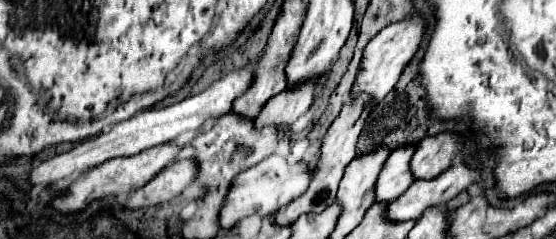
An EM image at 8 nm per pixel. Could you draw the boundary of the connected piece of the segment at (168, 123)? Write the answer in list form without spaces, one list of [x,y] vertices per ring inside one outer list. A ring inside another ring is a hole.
[[[251,65],[243,67],[243,69],[235,69],[231,73],[227,73],[223,79],[215,81],[211,87],[207,87],[203,93],[199,95],[191,95],[167,109],[159,109],[159,111],[141,111],[135,117],[121,121],[117,125],[113,125],[109,131],[87,139],[83,143],[79,143],[75,149],[55,155],[39,165],[35,165],[35,169],[31,171],[31,183],[33,185],[49,185],[55,183],[59,179],[65,179],[77,171],[85,171],[89,167],[101,165],[113,157],[123,157],[123,155],[135,155],[143,149],[167,143],[171,139],[175,139],[177,135],[185,133],[185,131],[193,131],[197,129],[207,117],[221,117],[225,113],[229,113],[233,99],[237,99],[243,91],[247,91],[247,87],[251,85],[253,73],[251,73]]]

